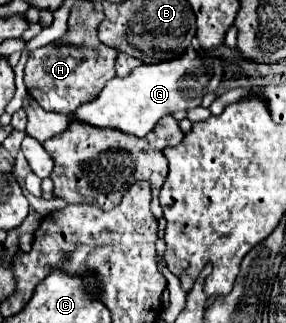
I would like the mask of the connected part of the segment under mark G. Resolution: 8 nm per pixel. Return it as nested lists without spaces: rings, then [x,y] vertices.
[[[190,49],[186,51],[186,55],[182,55],[182,59],[140,65],[126,79],[110,79],[100,95],[90,103],[82,103],[70,115],[70,119],[88,123],[92,127],[118,129],[134,137],[146,137],[164,115],[172,115],[180,109],[198,107],[202,103],[202,95],[218,87],[218,83],[222,81],[222,71],[224,63],[220,59],[198,59],[196,51]]]

